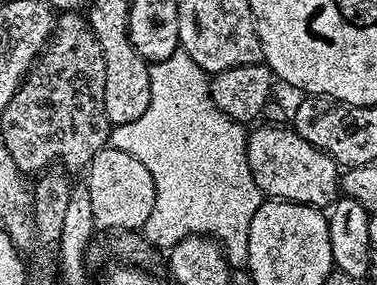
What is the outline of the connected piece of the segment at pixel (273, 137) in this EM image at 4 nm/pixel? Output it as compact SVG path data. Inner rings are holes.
M258 125L246 136L246 152L248 153L248 169L252 169L252 177L263 196L271 199L286 199L289 203L303 203L309 207L326 209L340 195L340 167L328 153L316 149L290 125Z

